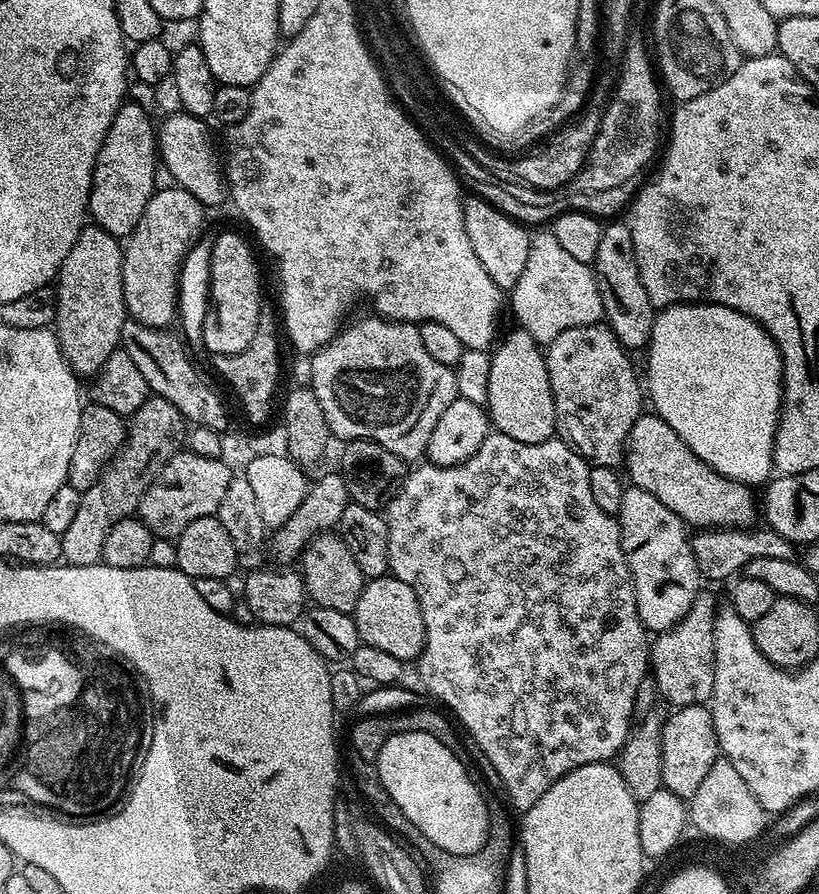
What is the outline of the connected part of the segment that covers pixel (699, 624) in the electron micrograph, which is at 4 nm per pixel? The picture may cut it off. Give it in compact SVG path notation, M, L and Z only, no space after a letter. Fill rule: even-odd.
M696 600L690 610L669 632L661 632L650 644L650 676L656 679L656 688L672 703L673 709L707 705L714 690L714 624L708 624L708 600Z

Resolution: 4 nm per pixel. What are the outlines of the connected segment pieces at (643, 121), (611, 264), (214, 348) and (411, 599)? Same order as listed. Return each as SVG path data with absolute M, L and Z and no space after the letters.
M639 22L633 23L631 27L629 27L628 44L624 47L622 59L624 59L624 65L622 65L620 68L620 81L618 81L616 84L616 93L613 94L612 101L609 102L608 108L606 104L606 107L603 109L600 117L600 129L594 138L592 148L588 152L588 161L586 161L584 164L584 169L577 174L580 177L580 188L584 189L585 192L605 192L606 190L614 190L614 186L622 186L622 182L626 182L627 180L636 180L637 177L639 177L639 172L651 162L652 155L654 155L656 152L656 147L658 147L659 144L661 147L662 144L662 136L660 140L660 90L662 92L662 88L658 83L657 73L654 71L654 60L650 55L649 41L644 41L644 28L639 24Z
M616 222L603 225L598 242L598 254L594 261L596 285L604 307L603 319L625 350L633 350L632 348L644 350L652 338L657 309L652 307L650 294L646 294L646 286L642 286L642 278L638 274L631 227L627 223L612 223Z
M236 232L219 233L210 258L210 307L205 314L204 340L209 353L236 355L250 346L258 326L260 307L260 268L252 248Z
M379 576L377 580L365 583L356 603L354 619L363 643L378 646L378 650L386 650L386 654L394 654L394 658L405 662L415 661L424 648L422 606L418 606L414 590L410 590L410 586L396 576Z

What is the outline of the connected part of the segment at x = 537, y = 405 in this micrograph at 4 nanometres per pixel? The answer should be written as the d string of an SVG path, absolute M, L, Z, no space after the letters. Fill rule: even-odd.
M519 326L513 327L513 332L508 332L491 349L490 355L490 378L488 379L488 403L486 411L491 427L497 432L506 434L518 442L527 444L537 444L553 439L557 435L556 431L556 411L554 410L554 398L550 390L550 378L546 370L544 361L544 352L541 345L536 343L534 338L525 328Z

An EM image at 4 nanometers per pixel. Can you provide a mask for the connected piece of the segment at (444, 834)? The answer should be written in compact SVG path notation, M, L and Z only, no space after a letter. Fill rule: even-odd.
M396 732L386 743L382 746L382 750L377 754L374 761L374 767L376 767L375 775L378 777L378 781L388 792L390 798L396 803L402 810L403 814L406 814L406 818L410 822L414 822L418 829L422 830L426 838L430 840L434 845L441 847L443 851L448 851L452 856L476 856L479 853L479 848L483 846L488 840L488 824L490 828L490 812L488 816L488 804L484 801L484 796L480 793L478 785L472 781L471 771L467 767L464 767L462 762L457 757L442 746L441 742L438 742L438 738L434 738L429 732Z

